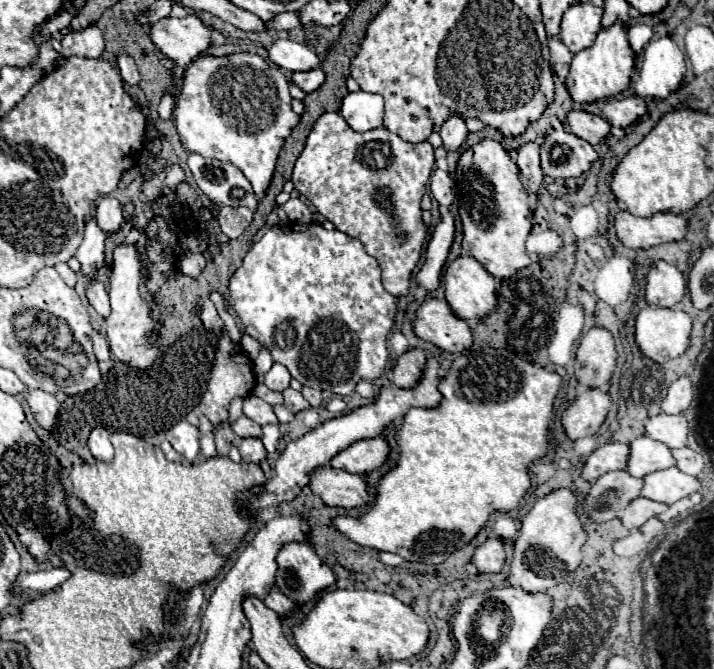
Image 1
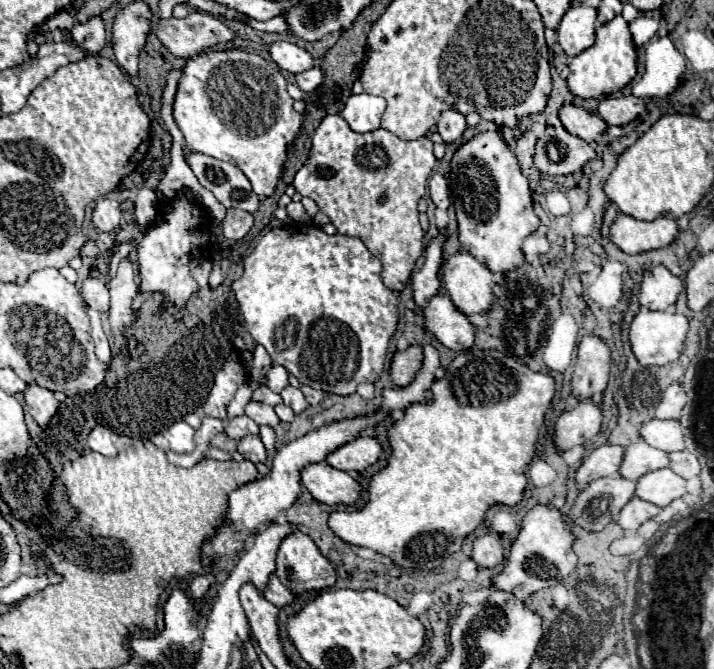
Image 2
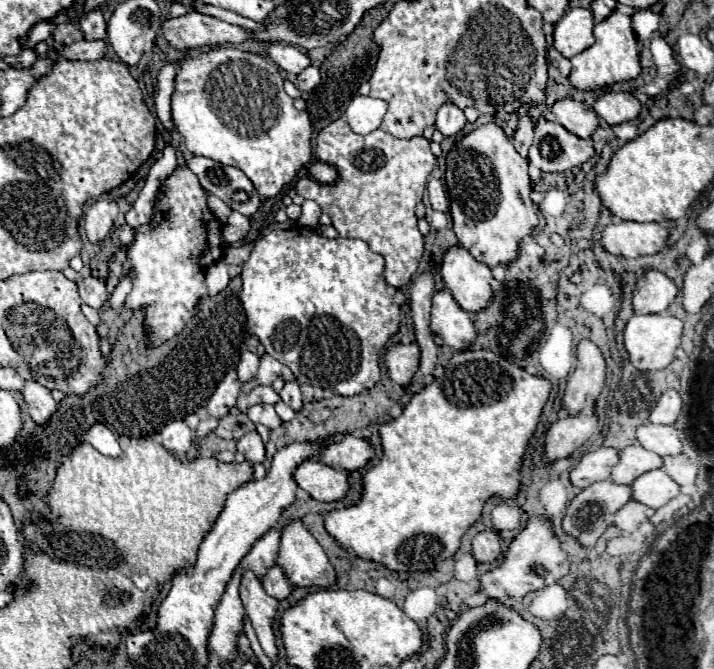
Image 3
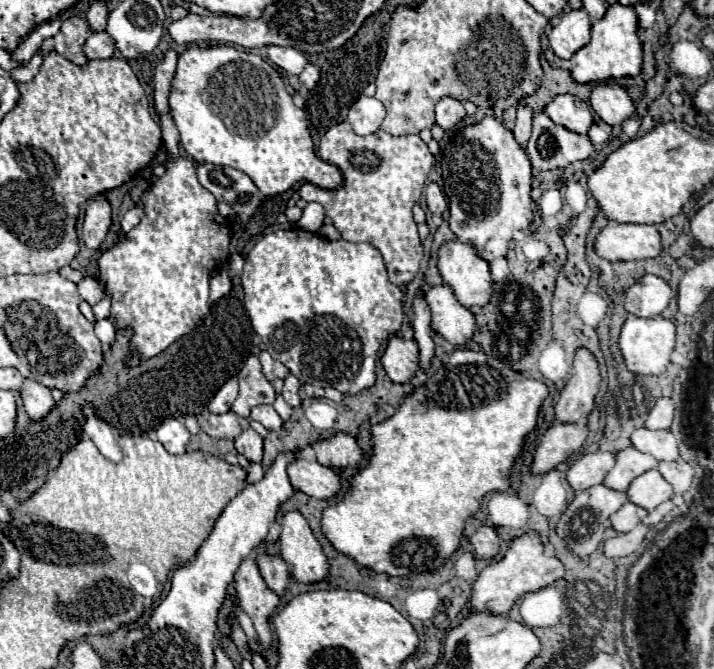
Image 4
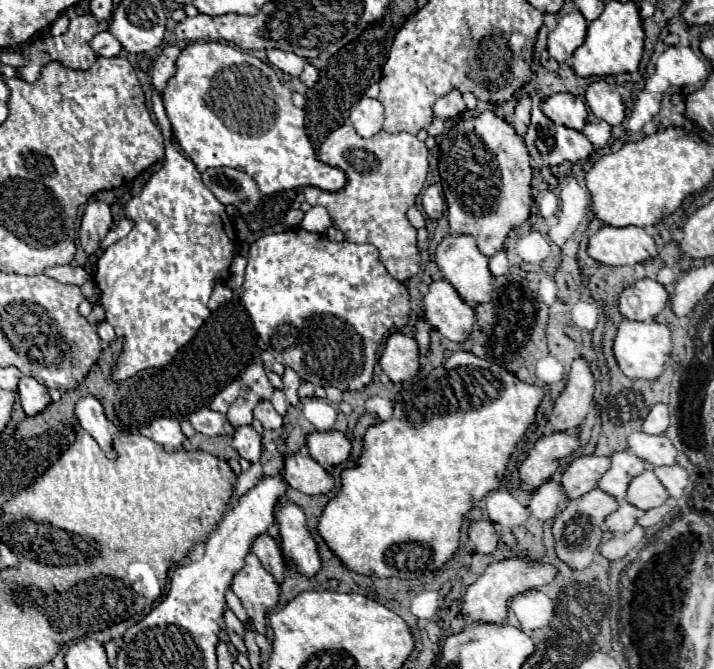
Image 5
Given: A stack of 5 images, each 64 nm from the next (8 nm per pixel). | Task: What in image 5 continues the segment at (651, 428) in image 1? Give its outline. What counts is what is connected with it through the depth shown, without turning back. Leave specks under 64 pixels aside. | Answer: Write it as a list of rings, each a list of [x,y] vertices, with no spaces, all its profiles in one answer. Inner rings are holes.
[[[634,432],[628,436],[628,452],[644,460],[648,468],[672,466],[676,464],[676,454],[678,454],[674,444],[664,434],[648,436],[644,432]]]

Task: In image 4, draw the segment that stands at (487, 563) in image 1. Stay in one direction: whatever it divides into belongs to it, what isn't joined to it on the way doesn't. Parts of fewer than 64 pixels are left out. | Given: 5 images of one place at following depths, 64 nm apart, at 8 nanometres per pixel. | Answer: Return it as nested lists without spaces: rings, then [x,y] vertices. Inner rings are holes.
[[[480,526],[472,536],[470,536],[470,544],[474,546],[474,552],[478,558],[494,558],[498,554],[500,548],[500,536],[496,534],[496,530],[492,526]]]

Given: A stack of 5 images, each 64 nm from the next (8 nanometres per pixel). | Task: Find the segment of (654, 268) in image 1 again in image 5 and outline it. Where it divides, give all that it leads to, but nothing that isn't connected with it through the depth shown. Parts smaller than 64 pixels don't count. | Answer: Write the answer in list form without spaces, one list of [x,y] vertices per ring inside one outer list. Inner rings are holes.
[[[648,278],[638,280],[618,296],[620,314],[626,320],[638,320],[638,322],[654,320],[664,310],[666,302],[668,292],[664,290],[664,286]]]

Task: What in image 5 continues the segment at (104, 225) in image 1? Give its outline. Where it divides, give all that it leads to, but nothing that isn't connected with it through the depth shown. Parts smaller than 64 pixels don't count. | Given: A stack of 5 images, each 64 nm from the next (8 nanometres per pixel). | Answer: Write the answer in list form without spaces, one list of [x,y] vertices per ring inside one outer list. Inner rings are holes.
[[[98,200],[90,202],[84,210],[80,226],[80,246],[84,248],[86,254],[94,254],[100,248],[100,242],[108,234],[110,226],[112,226],[110,206]]]

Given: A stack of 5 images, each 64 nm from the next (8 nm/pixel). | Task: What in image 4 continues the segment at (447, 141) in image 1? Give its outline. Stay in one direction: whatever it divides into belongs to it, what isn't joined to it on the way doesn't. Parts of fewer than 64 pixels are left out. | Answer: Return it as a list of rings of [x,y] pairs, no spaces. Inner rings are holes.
[[[452,96],[442,98],[436,104],[436,124],[442,126],[444,130],[456,128],[464,116],[466,116],[466,110],[464,110],[462,102],[456,100],[456,98],[452,98]]]

